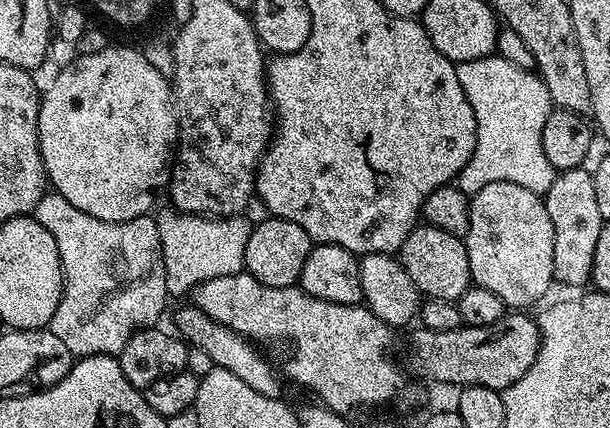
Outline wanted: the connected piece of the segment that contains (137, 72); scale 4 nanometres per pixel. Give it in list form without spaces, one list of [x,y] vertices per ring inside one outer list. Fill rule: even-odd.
[[[108,44],[105,51],[97,51],[97,55],[85,55],[84,57],[76,56],[75,61],[71,61],[55,78],[51,81],[51,86],[48,89],[44,88],[41,93],[39,102],[39,146],[41,147],[41,159],[43,166],[47,172],[47,179],[50,188],[56,193],[60,193],[65,199],[69,199],[69,203],[73,203],[73,207],[77,207],[77,211],[85,211],[85,215],[93,215],[93,219],[105,219],[106,221],[128,221],[129,219],[137,219],[138,217],[148,216],[152,212],[151,208],[155,205],[155,196],[159,192],[168,188],[171,179],[171,167],[173,164],[173,154],[177,148],[179,140],[179,118],[175,115],[173,108],[173,85],[168,78],[161,75],[161,71],[157,71],[157,67],[153,67],[153,63],[149,63],[149,59],[145,59],[145,55],[138,49],[130,49],[127,45]]]

